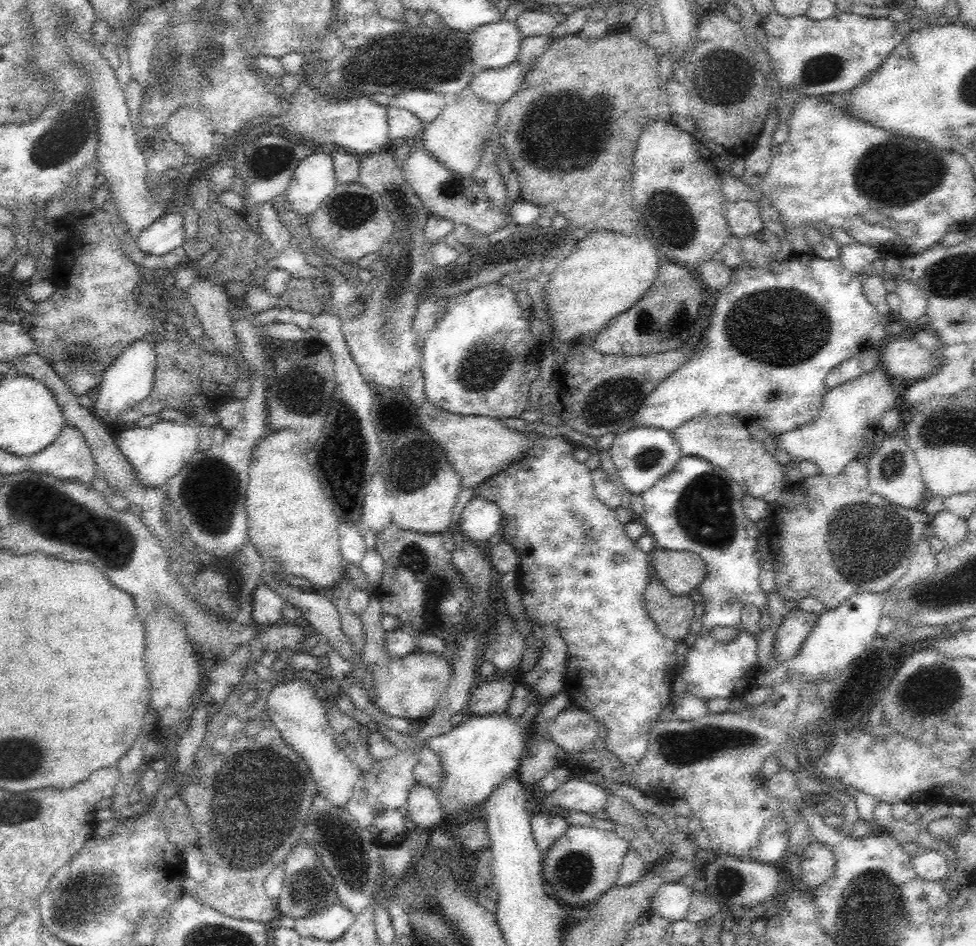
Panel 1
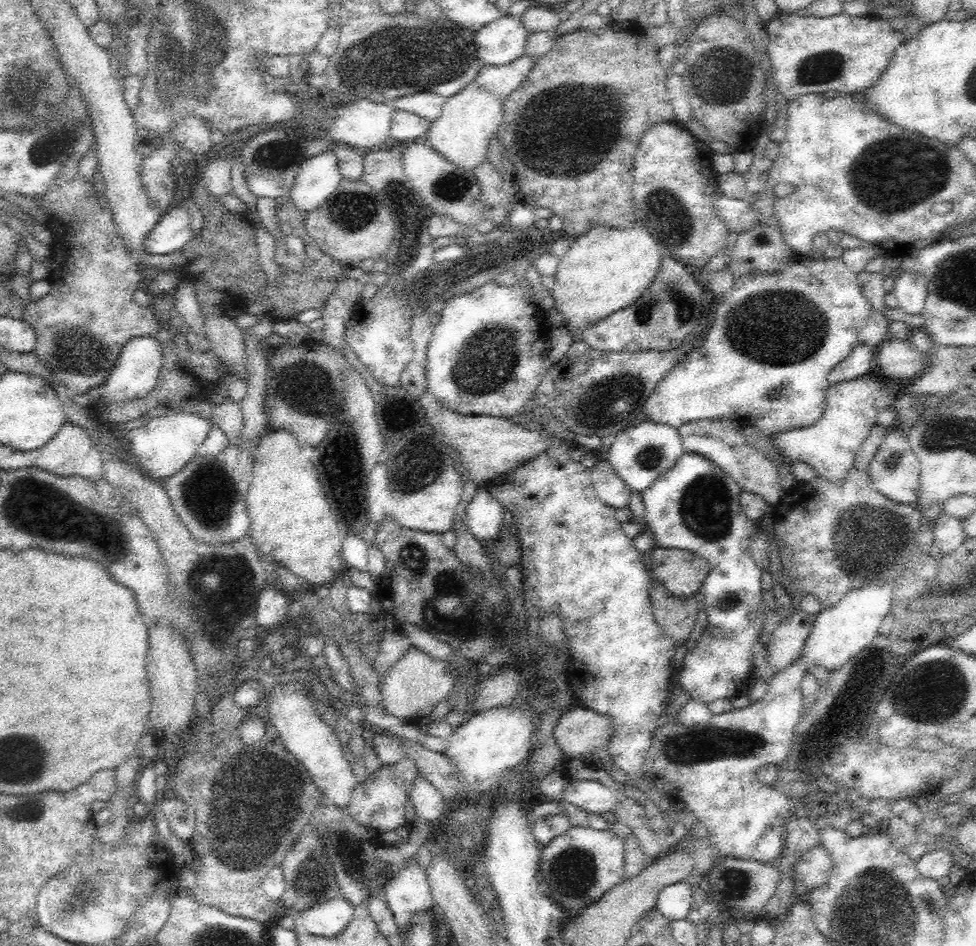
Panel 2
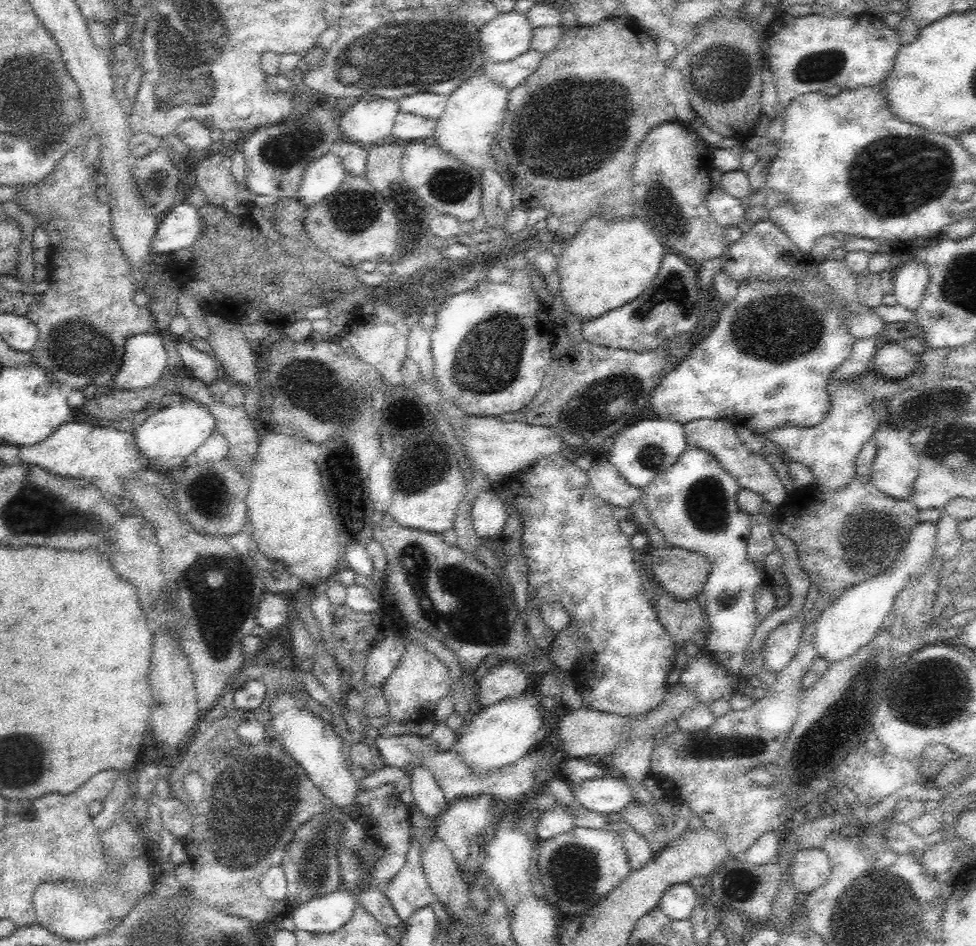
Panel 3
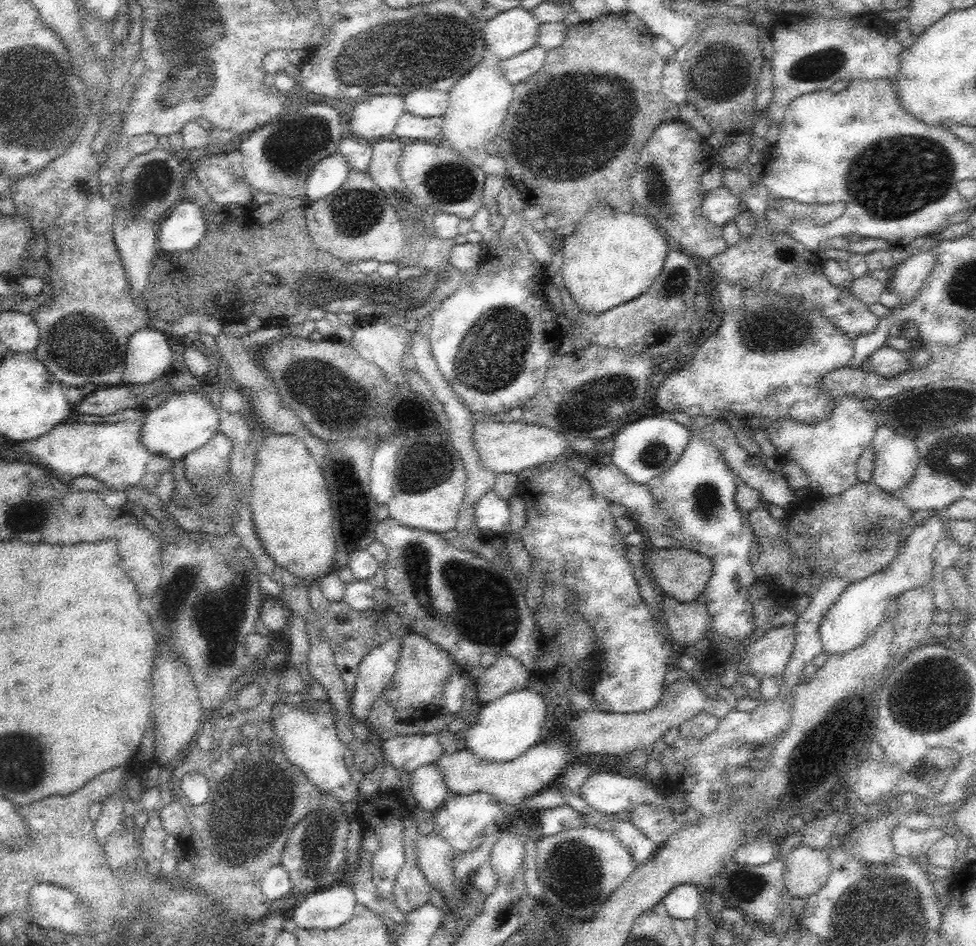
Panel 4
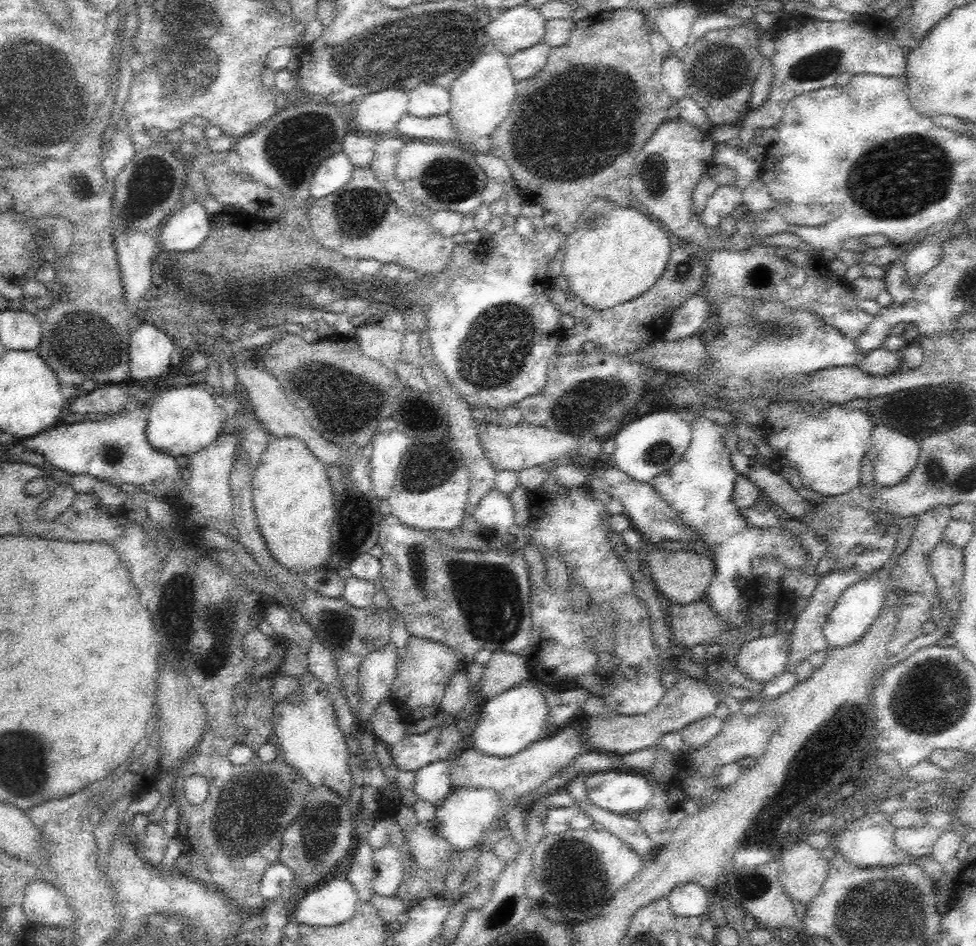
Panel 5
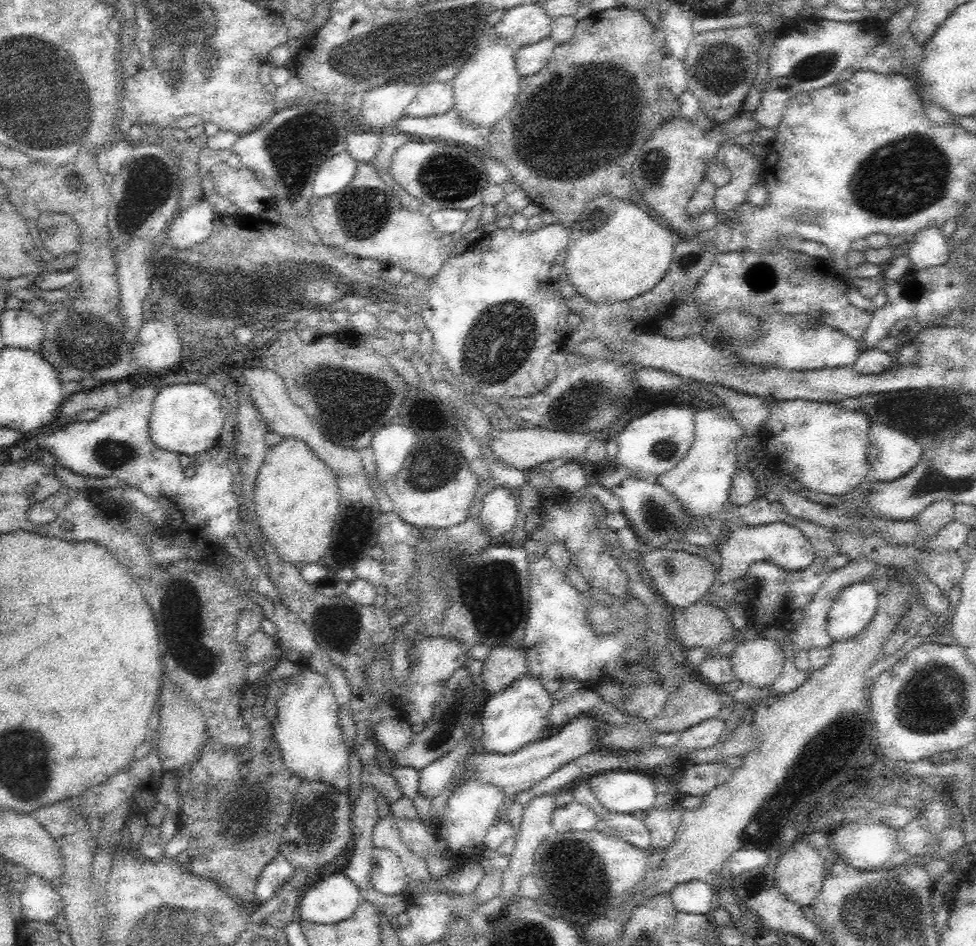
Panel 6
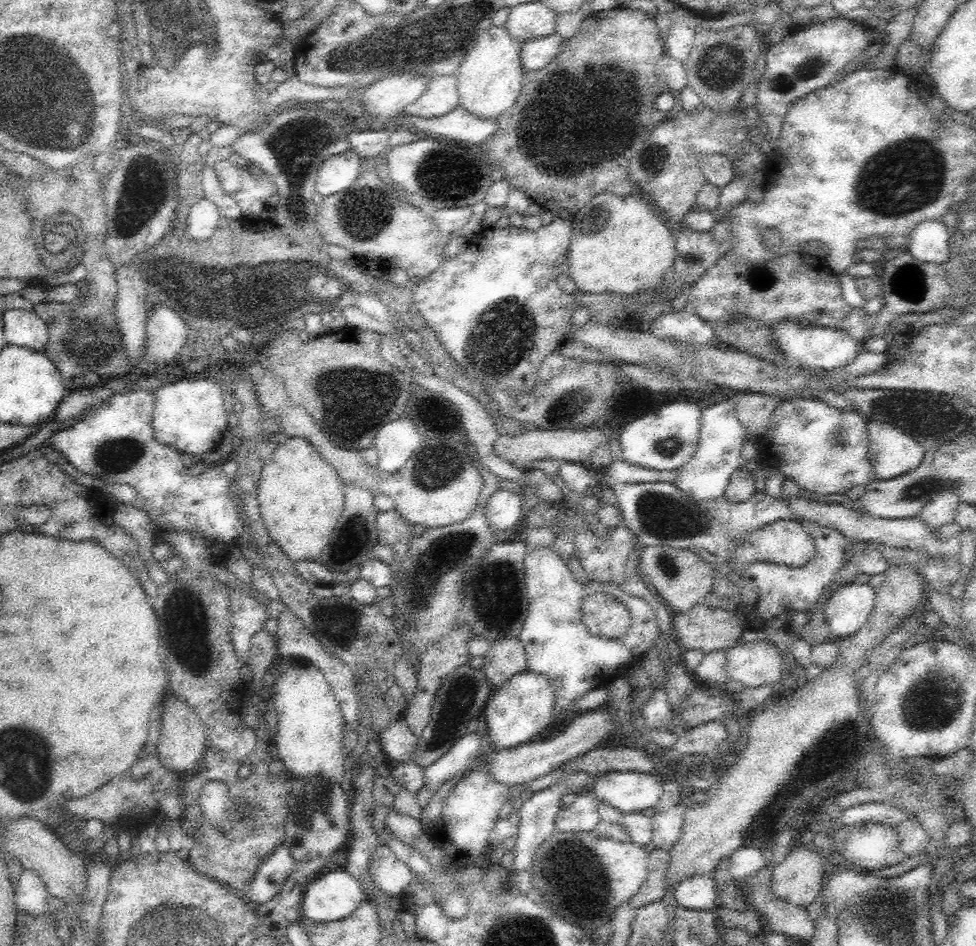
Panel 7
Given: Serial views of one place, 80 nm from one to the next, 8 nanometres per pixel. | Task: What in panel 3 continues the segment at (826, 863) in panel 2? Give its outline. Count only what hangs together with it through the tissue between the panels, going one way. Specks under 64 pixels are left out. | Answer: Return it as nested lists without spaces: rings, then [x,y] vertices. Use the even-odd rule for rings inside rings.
[[[821,849],[799,851],[790,862],[790,885],[804,895],[822,887],[830,877],[831,862]]]

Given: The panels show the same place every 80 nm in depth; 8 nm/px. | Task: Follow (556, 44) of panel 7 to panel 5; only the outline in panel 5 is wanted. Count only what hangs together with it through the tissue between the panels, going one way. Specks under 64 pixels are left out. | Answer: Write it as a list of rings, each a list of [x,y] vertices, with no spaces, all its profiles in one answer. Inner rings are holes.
[[[543,40],[526,50],[509,54],[507,57],[512,76],[517,81],[536,76],[536,73],[544,68],[551,48],[552,46]]]

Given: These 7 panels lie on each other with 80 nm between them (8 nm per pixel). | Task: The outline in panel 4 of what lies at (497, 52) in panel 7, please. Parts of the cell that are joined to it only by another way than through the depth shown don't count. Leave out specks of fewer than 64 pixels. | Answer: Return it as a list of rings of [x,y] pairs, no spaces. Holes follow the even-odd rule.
[[[488,58],[470,68],[447,92],[449,103],[443,116],[442,132],[446,146],[460,152],[487,175],[506,174],[506,162],[502,158],[488,158],[487,144],[500,132],[500,124],[513,99],[513,86],[499,67],[498,58]]]

